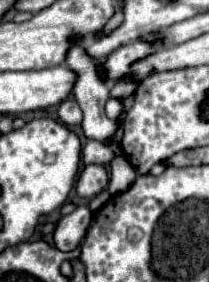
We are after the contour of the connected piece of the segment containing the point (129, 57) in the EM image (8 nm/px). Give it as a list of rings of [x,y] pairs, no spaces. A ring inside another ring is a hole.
[[[143,41],[127,43],[127,45],[119,47],[117,51],[113,51],[101,67],[107,71],[111,81],[117,81],[117,79],[121,79],[129,71],[129,65],[133,61],[137,61],[141,57],[147,57],[149,53],[155,53],[159,47],[161,47],[161,43],[153,43],[153,45],[143,43]]]

